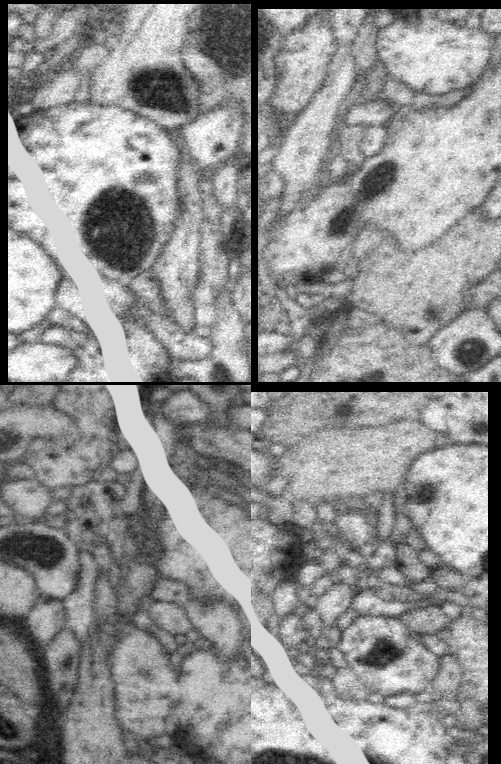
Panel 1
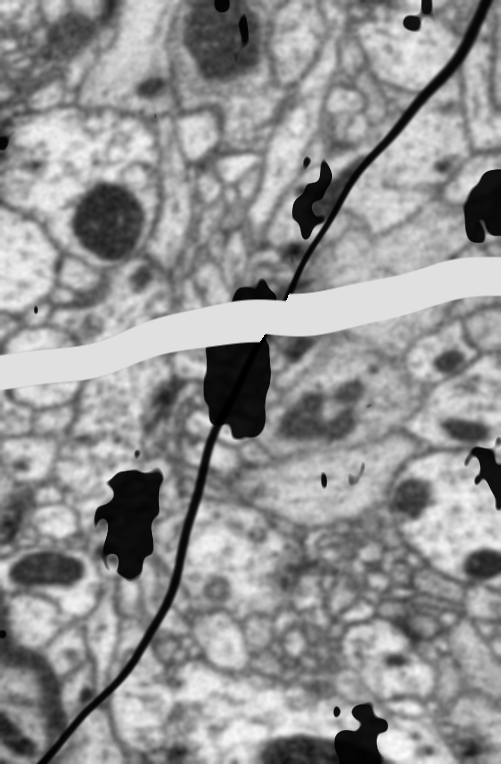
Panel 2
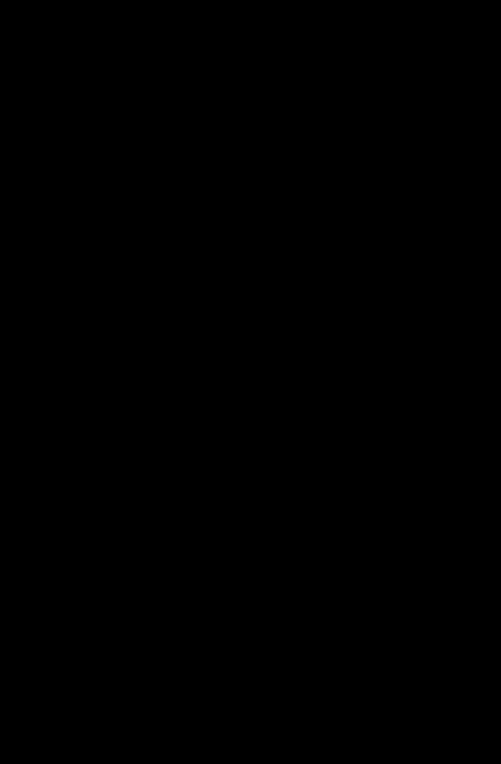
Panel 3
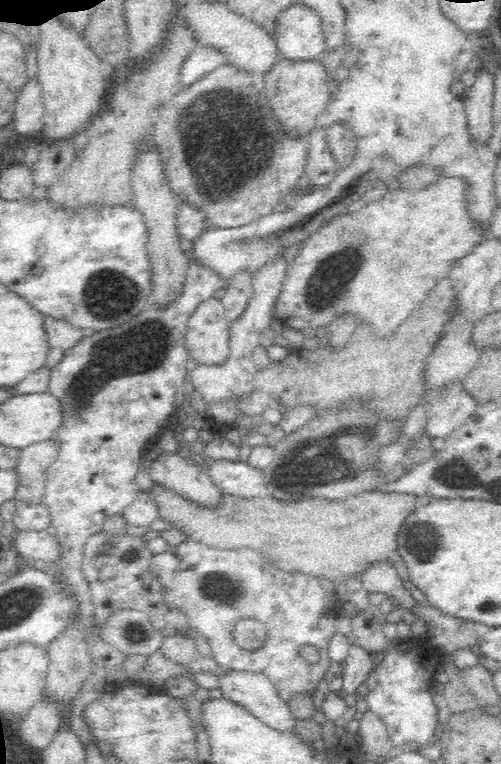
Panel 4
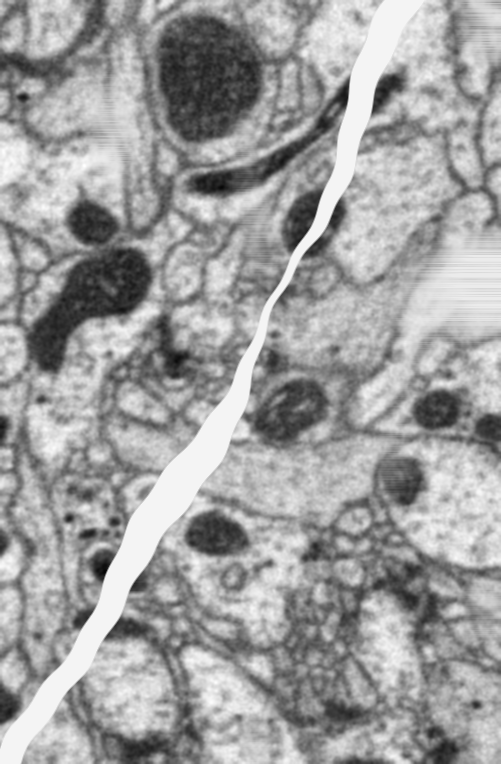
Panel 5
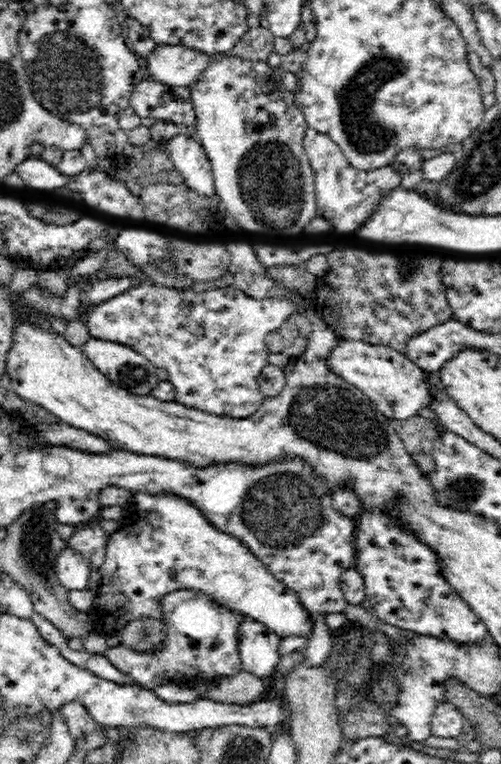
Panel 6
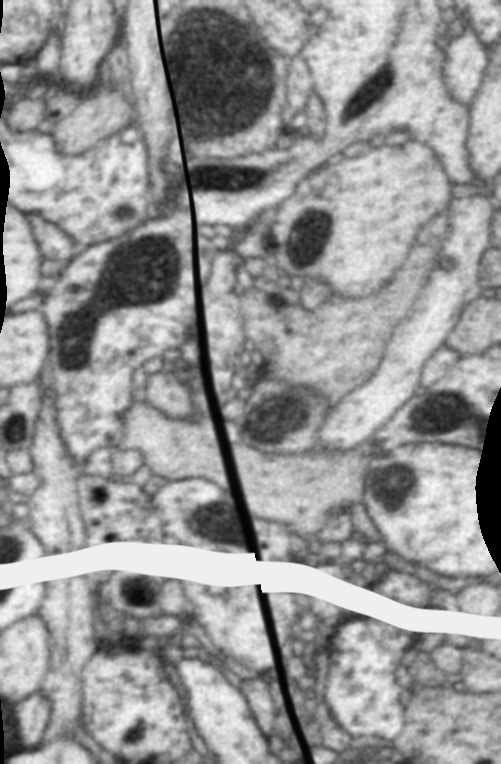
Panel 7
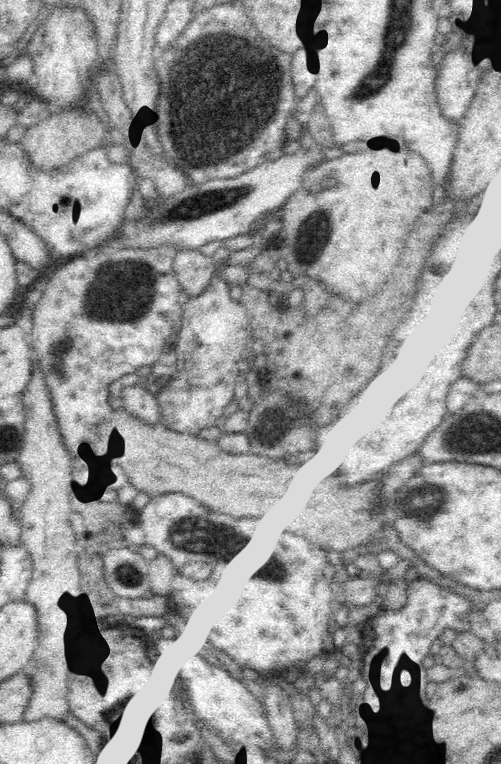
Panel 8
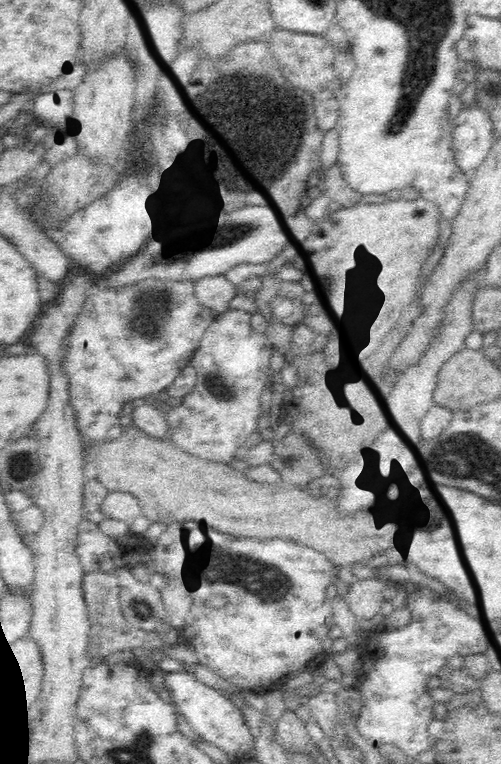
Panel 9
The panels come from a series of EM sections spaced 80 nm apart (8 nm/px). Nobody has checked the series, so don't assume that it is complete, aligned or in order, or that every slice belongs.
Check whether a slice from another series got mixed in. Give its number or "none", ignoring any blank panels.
6

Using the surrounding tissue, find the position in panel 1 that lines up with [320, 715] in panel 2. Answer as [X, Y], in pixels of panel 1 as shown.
[297, 729]

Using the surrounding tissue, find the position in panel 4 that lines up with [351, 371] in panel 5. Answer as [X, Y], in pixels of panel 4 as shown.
[365, 434]

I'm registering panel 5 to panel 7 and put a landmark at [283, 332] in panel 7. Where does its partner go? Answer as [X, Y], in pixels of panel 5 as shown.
[288, 329]

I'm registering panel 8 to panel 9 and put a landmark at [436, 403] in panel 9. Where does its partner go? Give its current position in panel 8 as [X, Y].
[458, 382]

